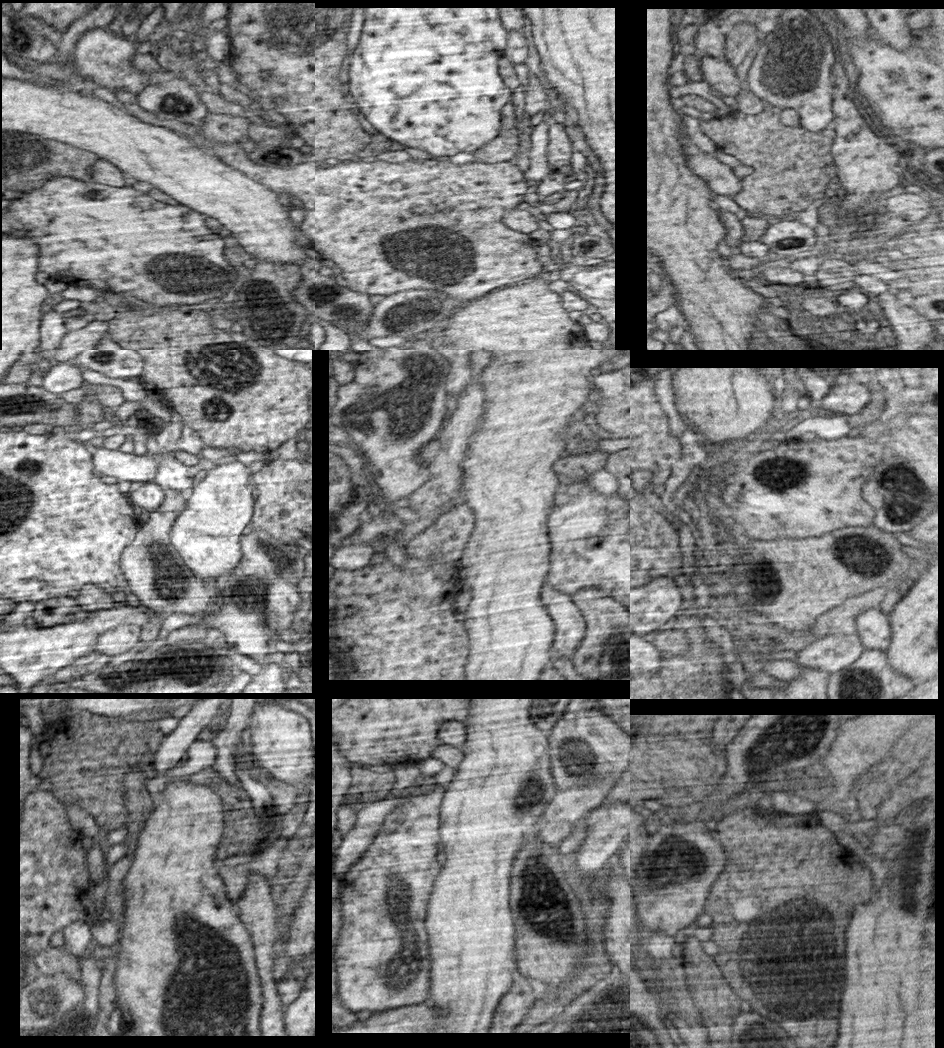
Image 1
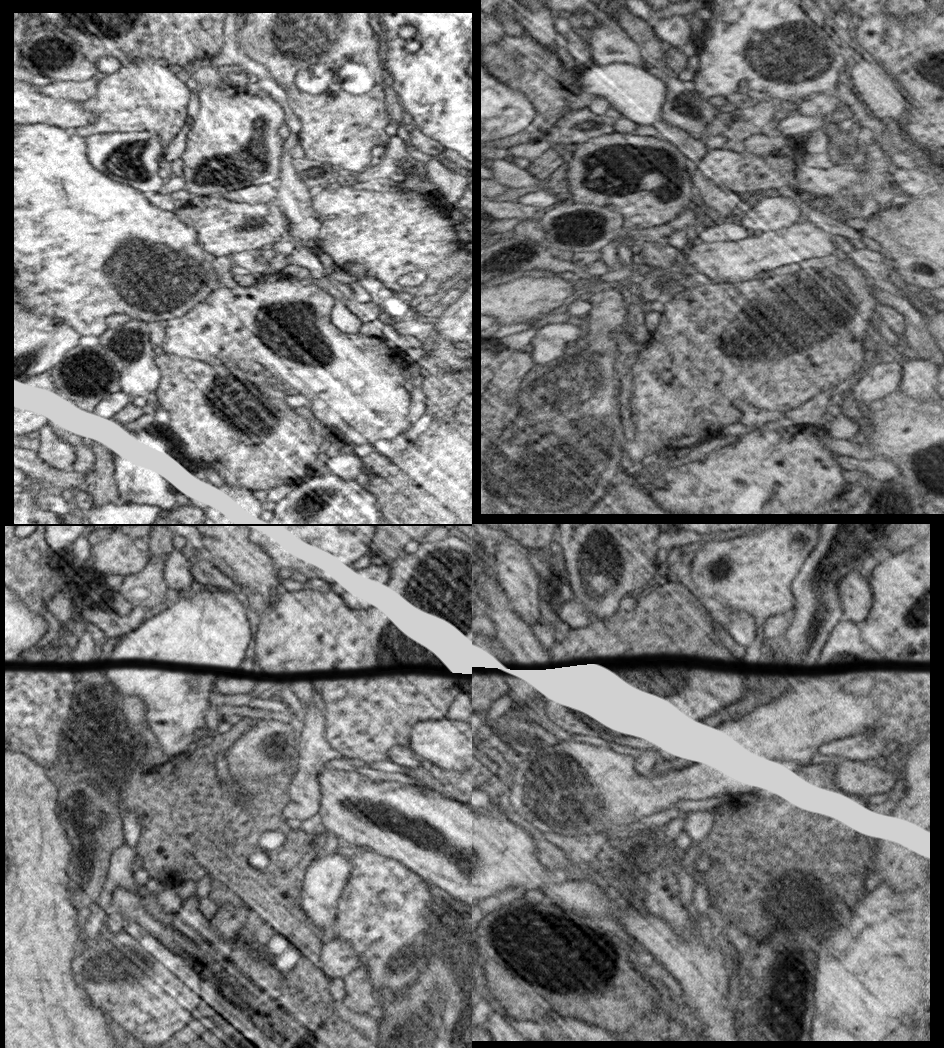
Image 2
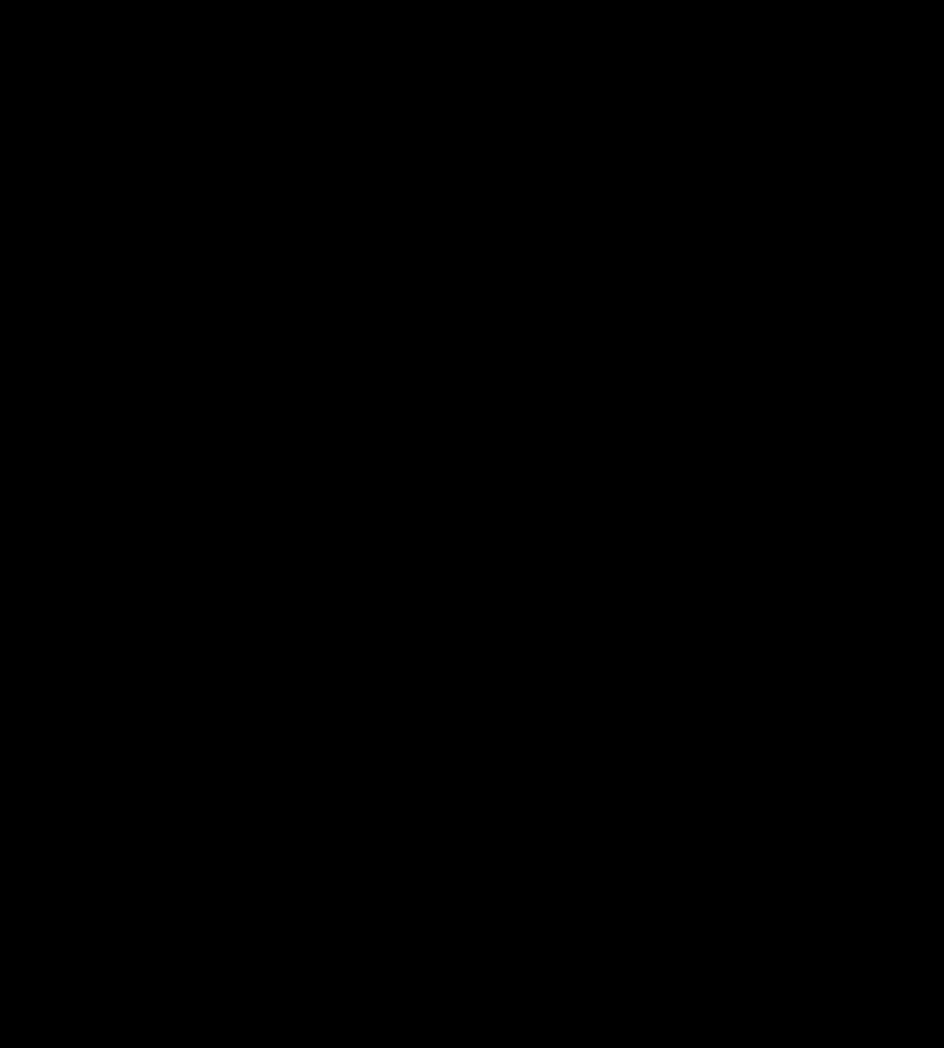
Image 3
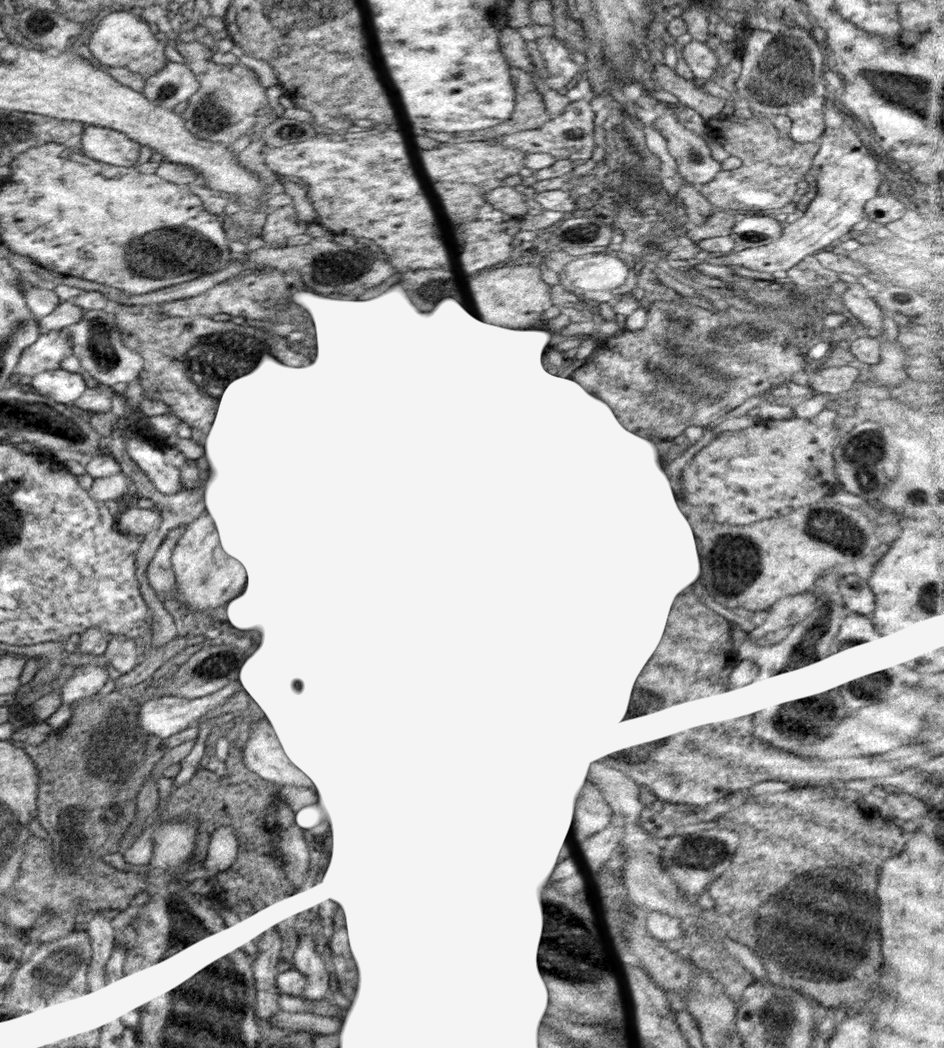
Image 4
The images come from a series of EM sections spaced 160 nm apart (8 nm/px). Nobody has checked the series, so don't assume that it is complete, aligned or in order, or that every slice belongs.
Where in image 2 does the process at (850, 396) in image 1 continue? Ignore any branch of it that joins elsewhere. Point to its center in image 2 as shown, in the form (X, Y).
(884, 378)

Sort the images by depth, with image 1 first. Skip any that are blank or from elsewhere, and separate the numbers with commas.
1, 4, 2

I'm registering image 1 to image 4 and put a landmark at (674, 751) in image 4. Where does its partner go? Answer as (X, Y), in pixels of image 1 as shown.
(672, 749)

